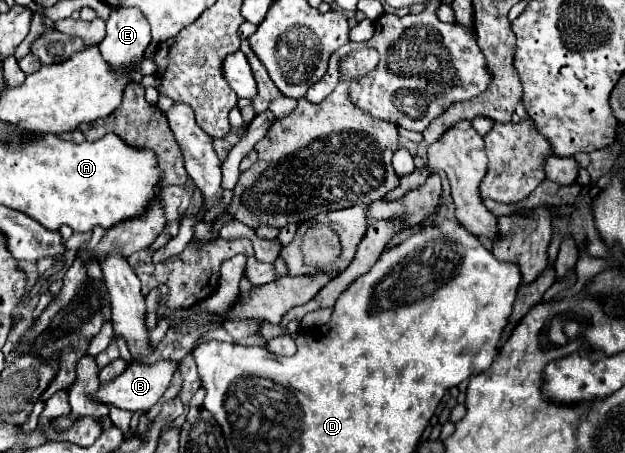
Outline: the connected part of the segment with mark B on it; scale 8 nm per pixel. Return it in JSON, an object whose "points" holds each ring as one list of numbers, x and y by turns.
{"points":[[159,360,157,364,151,364,151,366,133,362,125,368,123,374,115,376,111,382,101,382,97,392,93,392,89,398,99,404,111,404,111,406,117,406,117,408,129,410,129,412,147,412,167,390,175,368,177,368,177,364,169,364,165,360]]}

